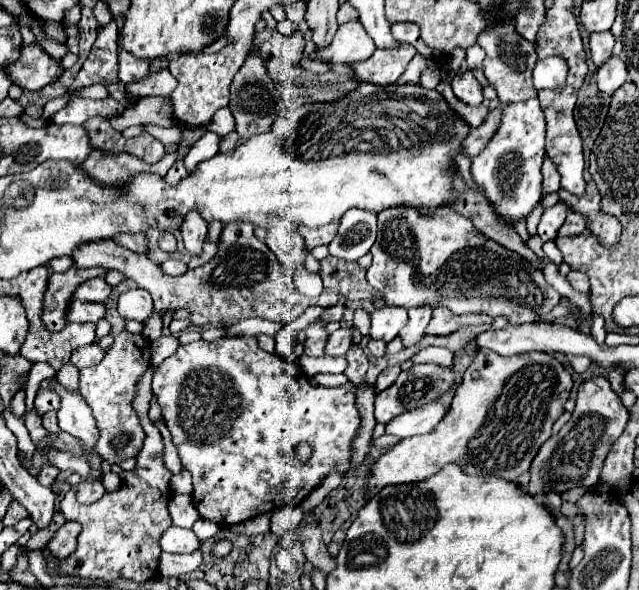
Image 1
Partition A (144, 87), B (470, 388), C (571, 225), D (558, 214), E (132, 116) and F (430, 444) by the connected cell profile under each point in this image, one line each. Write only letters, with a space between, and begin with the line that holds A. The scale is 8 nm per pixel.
A
B F
C
D
E

